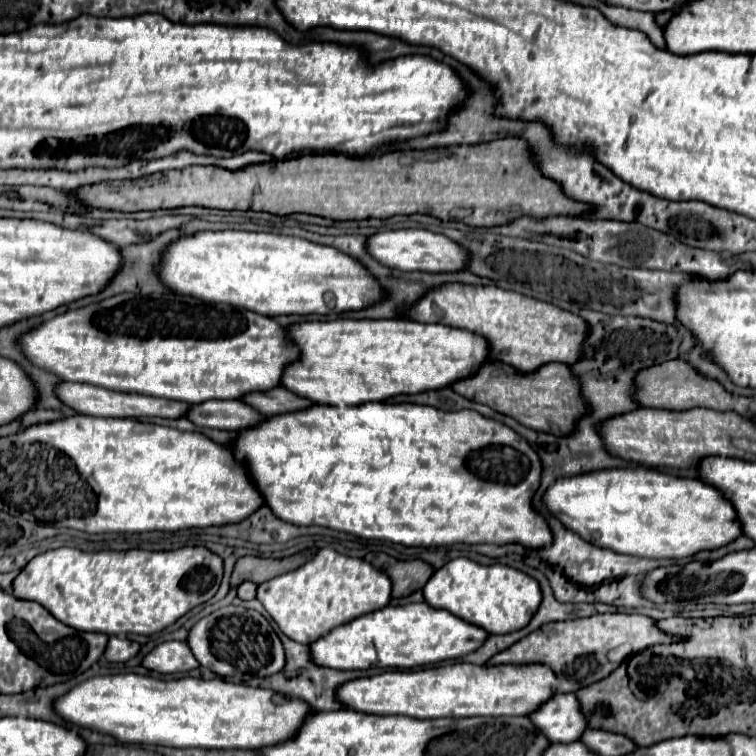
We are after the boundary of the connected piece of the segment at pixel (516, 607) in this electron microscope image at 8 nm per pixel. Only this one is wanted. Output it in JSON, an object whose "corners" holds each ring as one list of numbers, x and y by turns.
{"corners":[[465,557,453,559,437,569,423,587,423,595,431,607,447,609,455,617,479,625,489,635,523,629,523,625,535,615,535,609,539,609,541,601,539,583,533,577,507,565,479,565]]}

